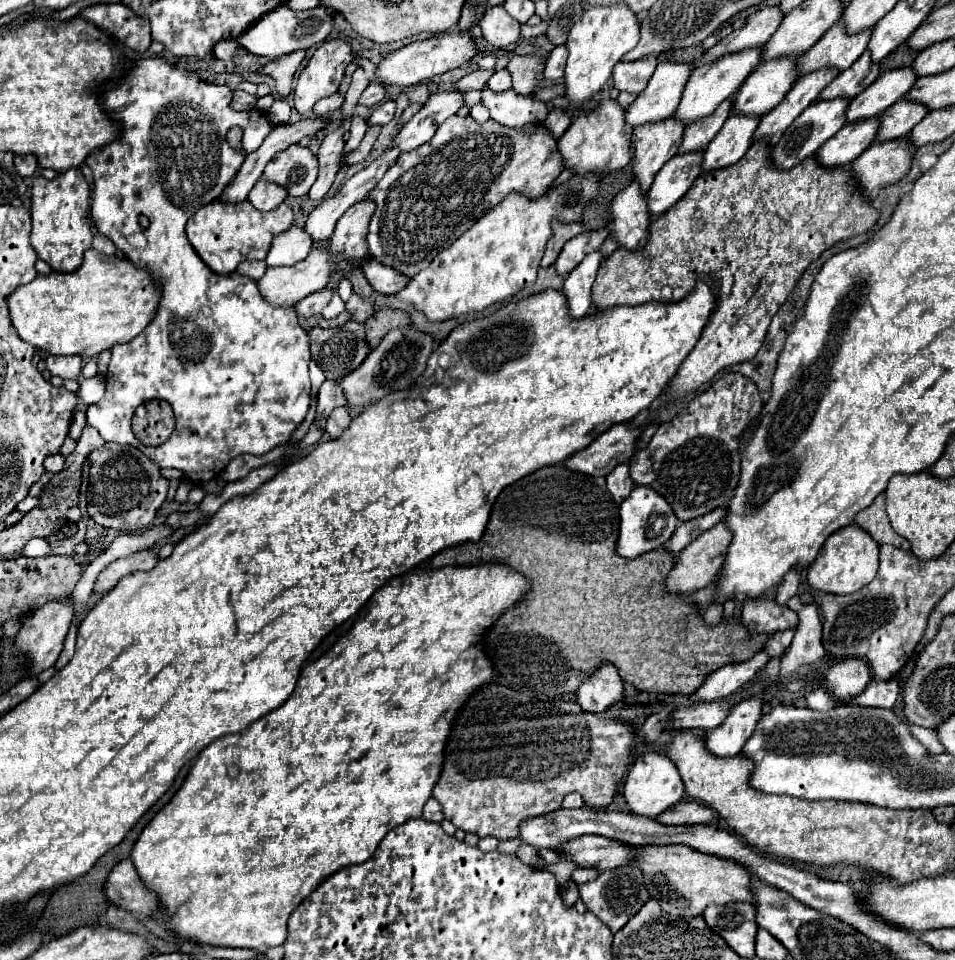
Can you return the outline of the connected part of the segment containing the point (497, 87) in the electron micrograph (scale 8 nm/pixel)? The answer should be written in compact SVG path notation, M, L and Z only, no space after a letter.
M499 69L491 79L489 79L489 83L487 83L487 87L491 89L491 91L507 91L509 87L511 87L511 77L509 77L509 71L507 69Z

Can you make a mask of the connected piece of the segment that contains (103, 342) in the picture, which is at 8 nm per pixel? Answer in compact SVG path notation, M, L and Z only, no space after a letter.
M89 249L85 253L85 259L83 259L83 265L73 271L73 273L51 273L51 275L39 275L35 281L19 287L15 293L11 293L7 297L7 303L9 303L9 311L11 311L11 321L13 321L13 327L17 329L19 337L27 343L31 343L33 347L41 349L41 351L49 351L51 355L85 355L85 357L97 357L101 351L105 349L111 349L115 343L127 343L131 341L133 337L137 337L149 323L151 319L155 317L157 309L159 309L159 301L161 301L161 287L155 283L155 277L147 271L147 269L139 269L137 265L133 265L129 259L125 257L107 257L95 249Z

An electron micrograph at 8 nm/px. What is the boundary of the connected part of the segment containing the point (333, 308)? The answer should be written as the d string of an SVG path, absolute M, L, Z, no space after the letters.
M335 293L333 299L331 299L331 303L321 311L321 315L323 315L325 319L335 319L343 309L345 309L345 305L343 305L343 301L339 299L339 293Z

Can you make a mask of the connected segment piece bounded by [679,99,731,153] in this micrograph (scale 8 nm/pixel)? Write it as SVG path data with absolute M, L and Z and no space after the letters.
M731 99L723 101L711 115L699 119L699 123L691 123L691 127L685 129L685 137L679 151L683 153L683 151L705 149L707 143L719 133L729 115L731 115Z

